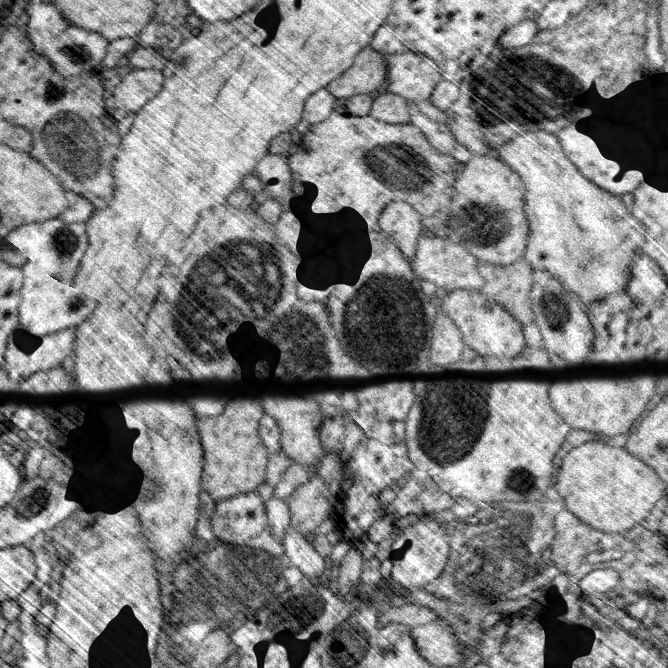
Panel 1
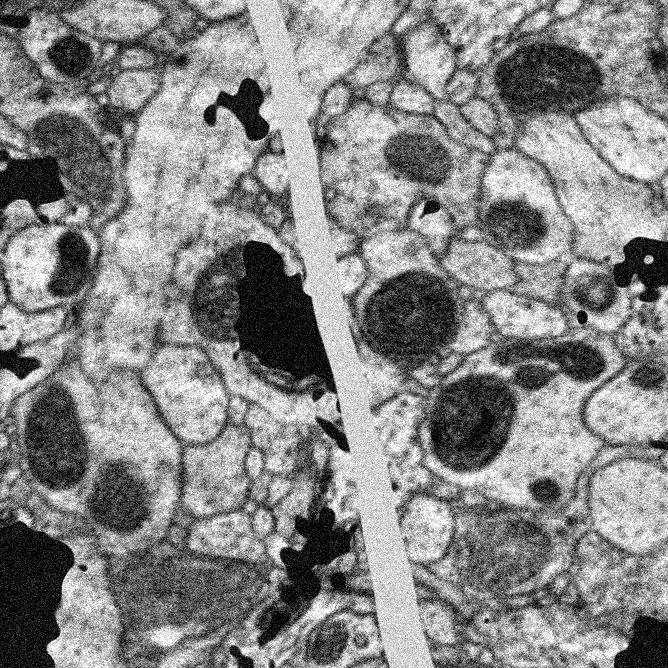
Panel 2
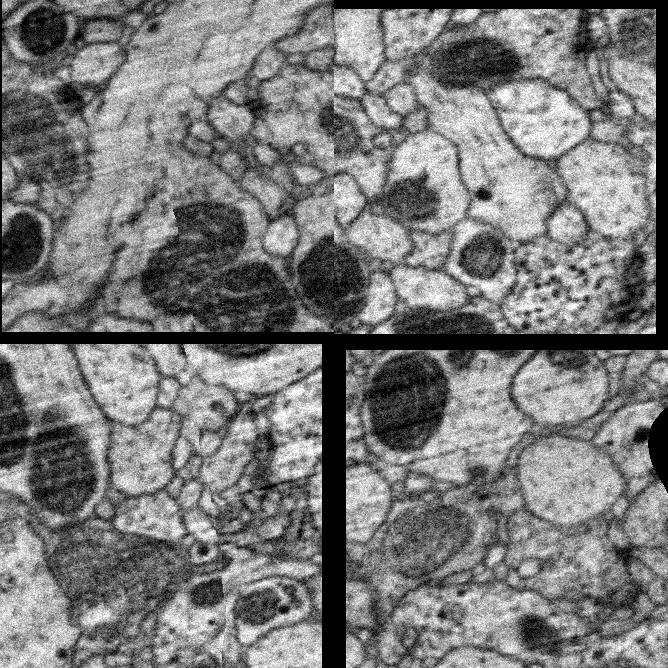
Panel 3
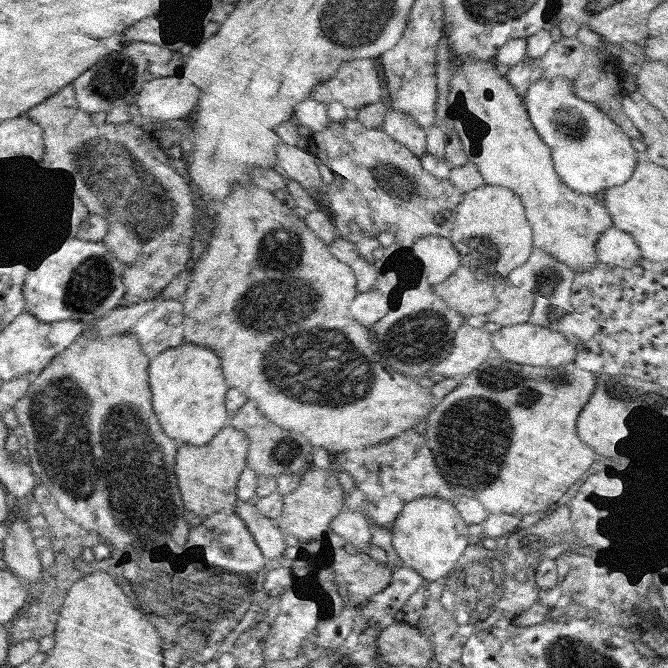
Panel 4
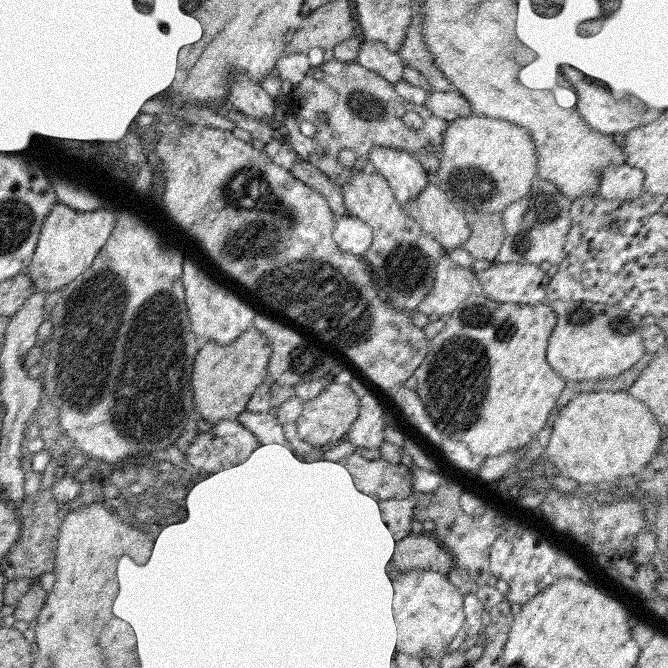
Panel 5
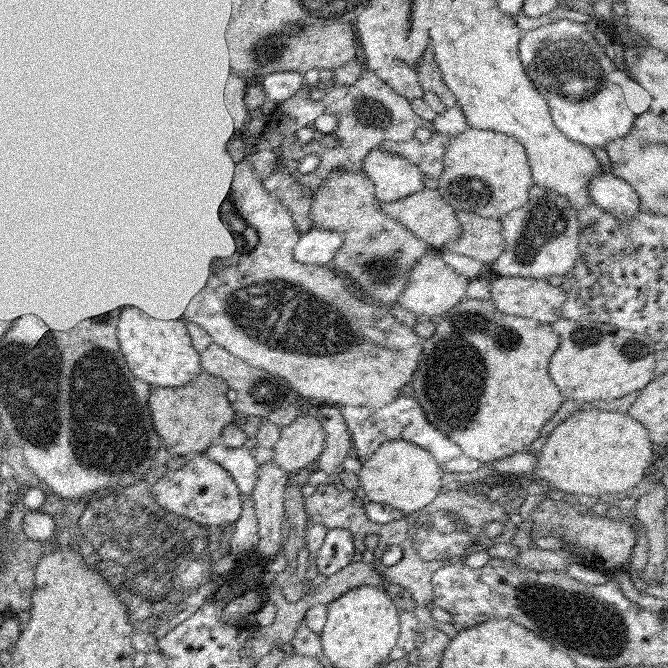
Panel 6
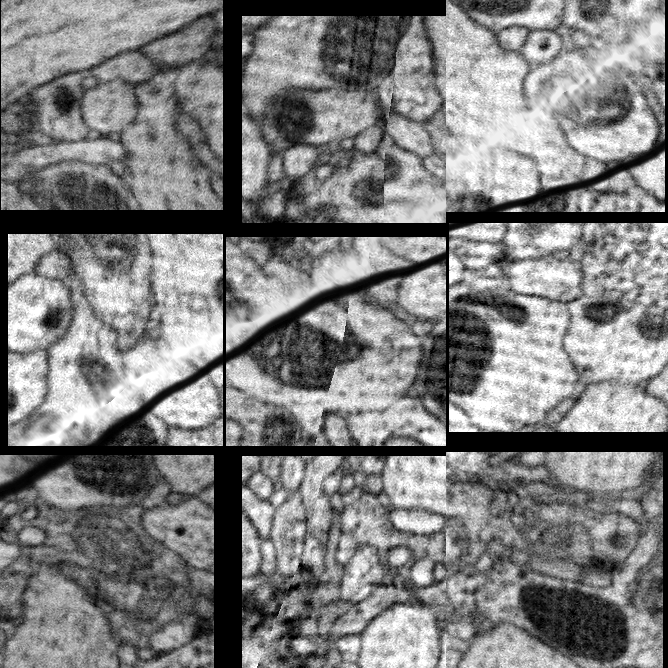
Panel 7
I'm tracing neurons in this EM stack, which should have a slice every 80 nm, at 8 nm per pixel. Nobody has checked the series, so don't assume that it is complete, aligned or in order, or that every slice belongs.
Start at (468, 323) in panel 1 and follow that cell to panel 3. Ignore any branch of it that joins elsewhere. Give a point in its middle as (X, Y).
(424, 289)

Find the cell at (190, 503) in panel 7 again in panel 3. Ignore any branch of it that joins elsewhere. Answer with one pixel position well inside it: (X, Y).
(158, 517)

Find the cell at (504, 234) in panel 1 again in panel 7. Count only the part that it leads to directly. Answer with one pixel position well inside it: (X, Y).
(490, 185)

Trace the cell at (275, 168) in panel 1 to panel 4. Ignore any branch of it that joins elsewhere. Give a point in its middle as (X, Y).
(297, 163)

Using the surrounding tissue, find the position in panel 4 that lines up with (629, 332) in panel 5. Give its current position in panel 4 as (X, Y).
(664, 406)

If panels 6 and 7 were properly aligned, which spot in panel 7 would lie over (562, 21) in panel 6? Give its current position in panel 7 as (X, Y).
(573, 63)

